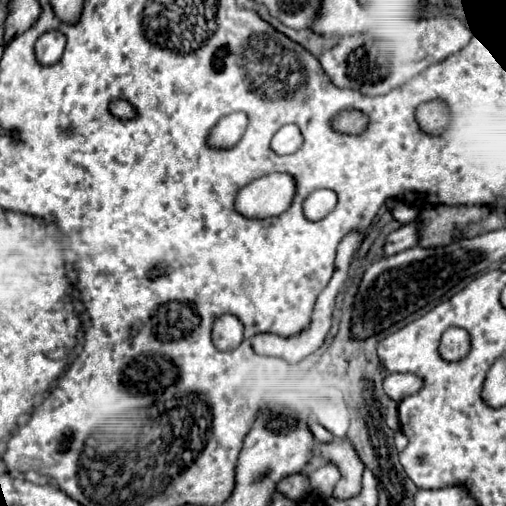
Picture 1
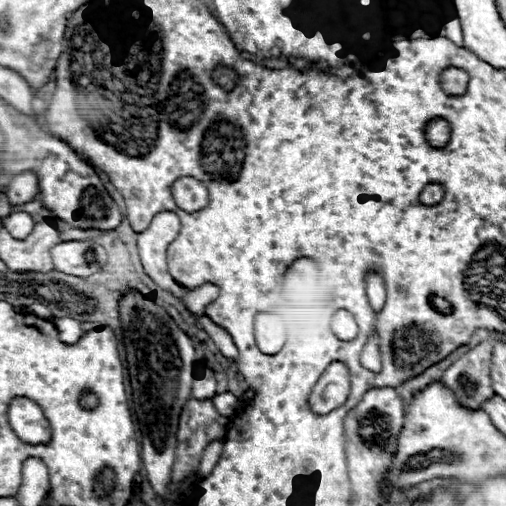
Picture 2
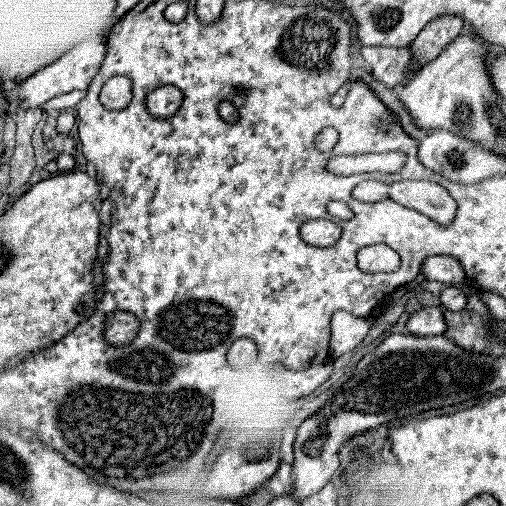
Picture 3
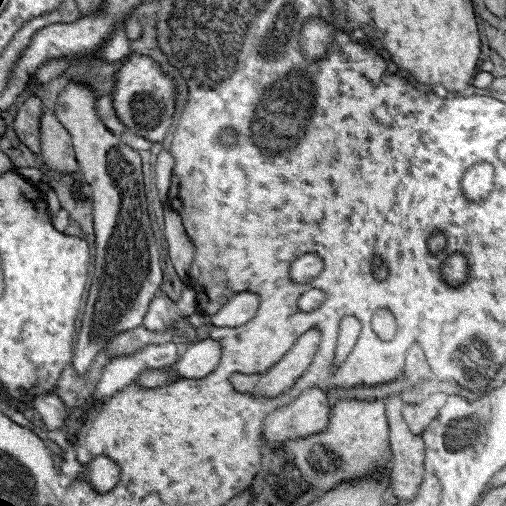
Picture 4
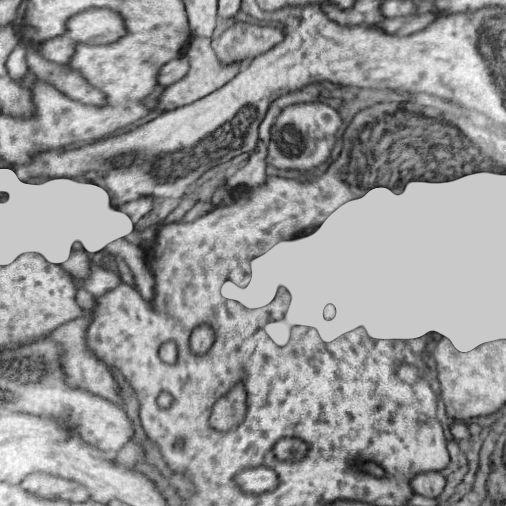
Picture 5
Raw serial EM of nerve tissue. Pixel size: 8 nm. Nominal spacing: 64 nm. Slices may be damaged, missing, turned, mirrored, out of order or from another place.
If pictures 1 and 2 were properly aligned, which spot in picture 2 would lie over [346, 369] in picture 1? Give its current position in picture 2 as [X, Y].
[107, 288]

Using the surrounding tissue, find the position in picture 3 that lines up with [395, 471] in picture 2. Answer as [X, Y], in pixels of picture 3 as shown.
[503, 130]

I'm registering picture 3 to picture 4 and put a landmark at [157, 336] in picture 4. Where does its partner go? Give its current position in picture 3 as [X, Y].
[439, 314]

